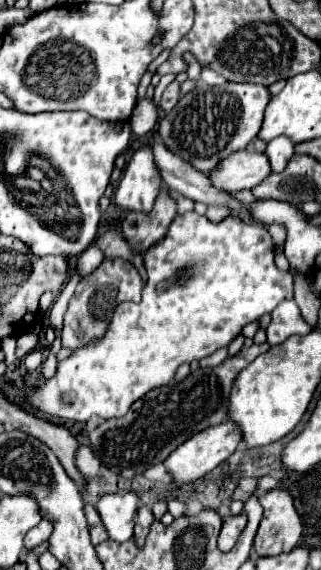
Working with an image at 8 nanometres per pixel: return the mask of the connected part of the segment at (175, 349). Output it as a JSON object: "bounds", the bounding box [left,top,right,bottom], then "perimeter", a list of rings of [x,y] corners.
{"bounds":[28,211,292,421],"perimeter":[[[190,211],[190,213],[184,213],[184,215],[176,215],[176,219],[170,223],[168,227],[168,233],[156,241],[148,253],[146,253],[147,281],[144,285],[144,291],[142,291],[142,301],[138,305],[132,305],[132,303],[124,303],[118,307],[116,315],[112,317],[112,323],[104,335],[104,339],[96,341],[96,343],[90,343],[88,347],[82,347],[78,351],[74,351],[66,361],[60,361],[58,363],[58,373],[56,377],[52,379],[46,379],[42,383],[38,383],[36,387],[28,389],[28,395],[30,395],[30,403],[36,405],[42,413],[46,415],[56,415],[60,419],[70,419],[70,421],[88,421],[92,415],[98,415],[102,419],[112,419],[112,417],[120,417],[128,411],[128,407],[140,399],[142,395],[146,395],[148,391],[156,389],[156,387],[164,387],[172,381],[172,377],[176,375],[176,369],[184,363],[192,363],[194,359],[200,361],[202,357],[206,355],[212,355],[216,349],[220,347],[228,347],[232,343],[234,337],[240,335],[242,327],[246,323],[252,323],[256,321],[260,315],[264,313],[272,313],[272,309],[282,301],[282,299],[292,299],[292,275],[288,271],[282,271],[276,267],[276,261],[274,261],[274,241],[270,237],[270,233],[264,229],[264,227],[258,227],[258,225],[250,225],[246,221],[242,221],[240,217],[236,215],[228,215],[224,217],[222,221],[218,223],[212,223],[208,221],[206,217],[198,215],[196,211]]]}

